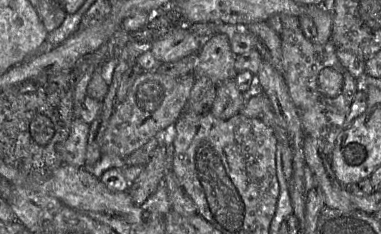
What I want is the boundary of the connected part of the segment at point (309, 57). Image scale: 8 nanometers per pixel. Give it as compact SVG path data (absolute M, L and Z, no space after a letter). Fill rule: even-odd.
M301 28L283 33L280 37L282 74L287 83L290 97L300 115L305 133L317 140L321 152L330 159L337 137L345 129L345 121L351 104L361 88L360 81L342 65L336 54L337 47L331 40L325 44L315 44L305 37ZM326 67L330 67L343 75L343 87L336 97L328 97L322 94L318 88L318 76Z

